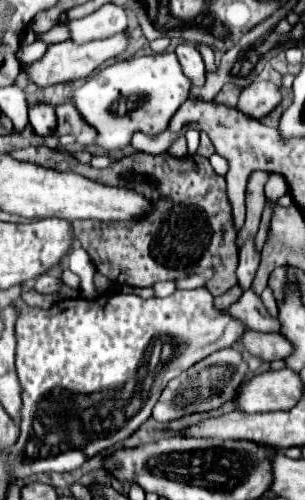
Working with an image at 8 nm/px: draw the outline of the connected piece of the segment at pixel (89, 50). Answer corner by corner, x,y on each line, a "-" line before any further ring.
120,32
120,34
104,38
104,40
92,40
92,42
86,42
86,44
74,44
72,40
50,44
46,54
26,68
26,74
28,74
30,82
34,82
40,88
54,86
54,84
64,84
64,82
74,82
78,78
86,78
88,74
92,74
104,60
114,58
120,52
124,52
126,46
128,46
128,34
126,32

